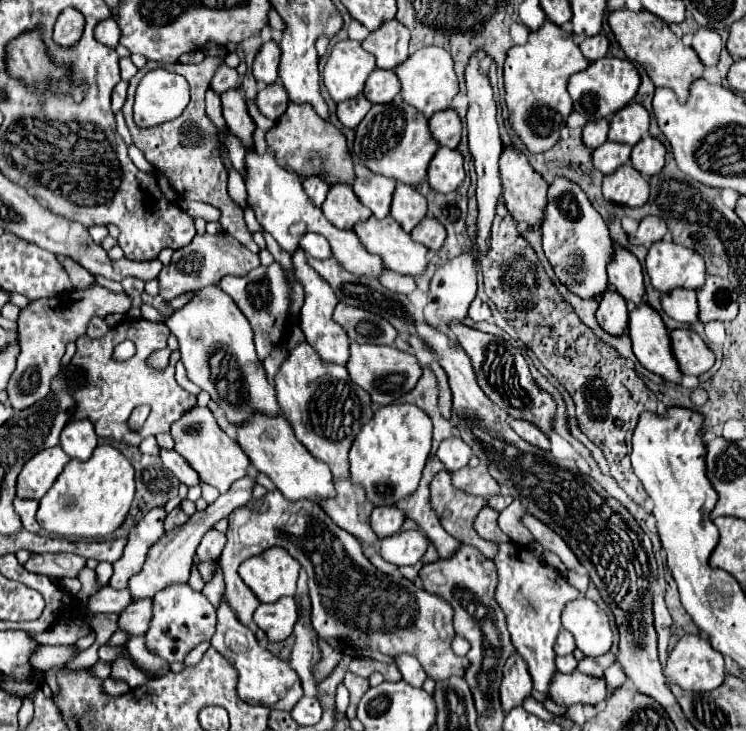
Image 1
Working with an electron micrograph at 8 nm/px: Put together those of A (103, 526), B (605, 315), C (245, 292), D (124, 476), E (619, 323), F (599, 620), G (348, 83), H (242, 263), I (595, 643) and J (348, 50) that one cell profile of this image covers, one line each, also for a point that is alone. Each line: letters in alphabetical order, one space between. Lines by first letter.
A D
B E
C
F I
G J
H

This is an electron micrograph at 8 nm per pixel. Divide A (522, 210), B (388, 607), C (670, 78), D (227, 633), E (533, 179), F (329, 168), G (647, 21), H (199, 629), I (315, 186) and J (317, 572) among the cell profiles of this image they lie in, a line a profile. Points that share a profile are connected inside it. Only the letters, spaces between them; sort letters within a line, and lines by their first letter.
A E
B J
C G
D
F
H
I

